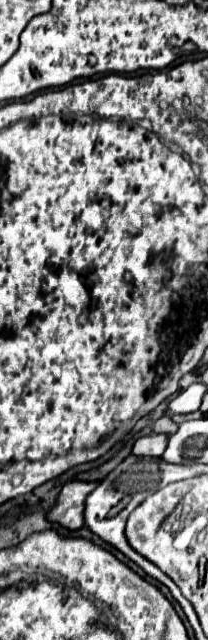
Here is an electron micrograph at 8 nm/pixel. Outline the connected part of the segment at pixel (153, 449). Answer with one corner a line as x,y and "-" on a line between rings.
151,434
151,436
139,438
139,440
135,440
131,454
133,454
133,456
159,458
159,456
165,452
167,440
169,440
169,436
165,436
165,434

